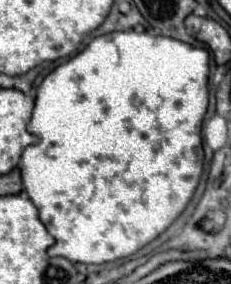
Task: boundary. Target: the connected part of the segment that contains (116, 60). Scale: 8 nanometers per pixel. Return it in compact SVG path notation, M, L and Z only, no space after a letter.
M116 31L108 35L100 35L92 39L78 55L56 67L38 87L36 105L32 119L28 123L28 133L38 137L38 143L28 145L20 159L22 191L32 203L38 207L40 221L48 229L48 233L56 239L56 245L48 249L50 257L66 257L72 263L108 263L122 257L128 257L140 251L144 245L154 241L160 233L164 233L186 209L192 199L204 165L202 151L202 119L208 109L208 61L210 55L202 47L192 47L188 43L176 41L172 37L152 37L148 33L136 31Z

